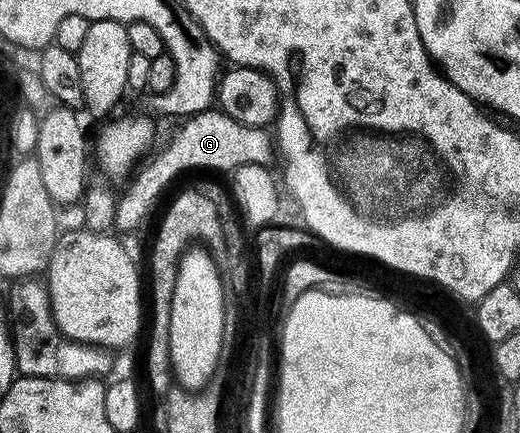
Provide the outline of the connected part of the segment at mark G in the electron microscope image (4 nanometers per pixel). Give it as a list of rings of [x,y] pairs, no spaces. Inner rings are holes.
[[[219,108],[192,114],[178,126],[181,127],[136,167],[135,173],[128,179],[129,187],[120,191],[115,208],[115,227],[118,231],[139,229],[149,209],[156,204],[157,197],[188,170],[232,172],[240,166],[265,166],[268,158],[275,154],[275,138],[266,127],[239,124],[239,120],[231,120],[231,116]]]

